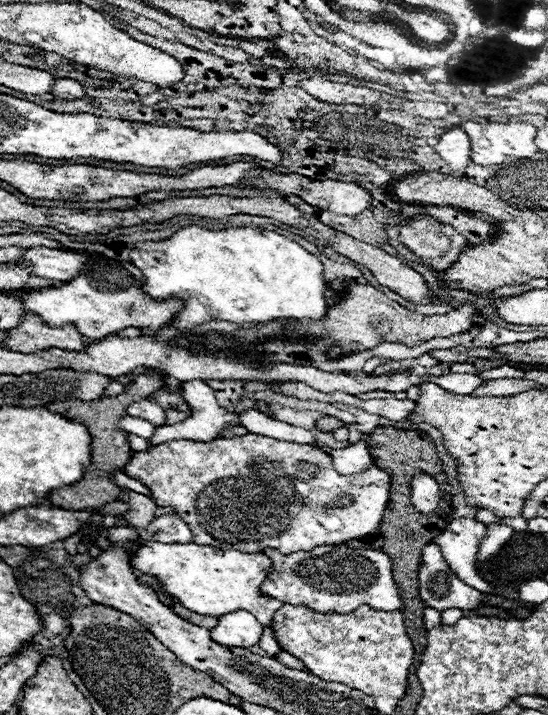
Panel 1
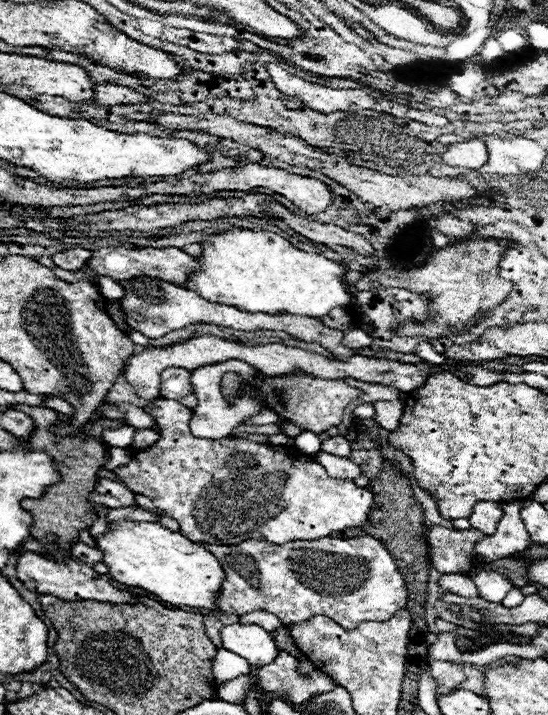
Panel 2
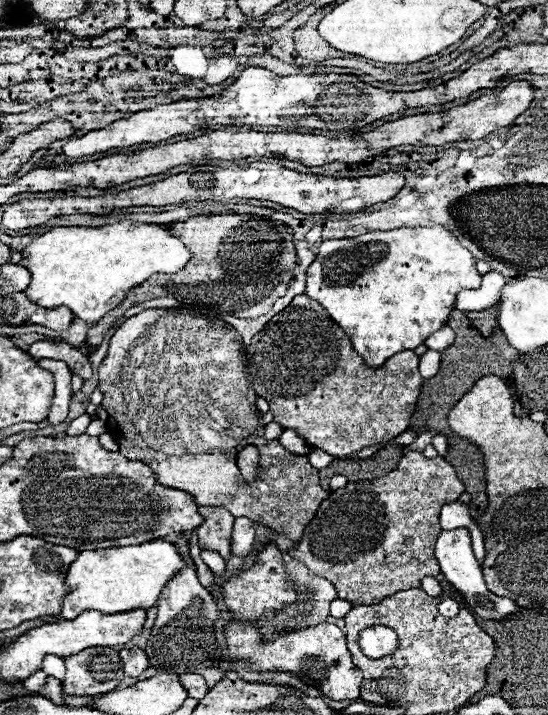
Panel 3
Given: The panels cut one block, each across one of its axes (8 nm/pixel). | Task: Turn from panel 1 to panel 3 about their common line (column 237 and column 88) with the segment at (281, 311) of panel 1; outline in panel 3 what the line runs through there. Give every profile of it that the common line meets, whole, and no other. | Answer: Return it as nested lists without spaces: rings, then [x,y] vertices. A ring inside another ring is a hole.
[[[122,220],[98,228],[52,228],[22,250],[20,264],[32,274],[32,284],[24,294],[42,308],[68,306],[76,318],[94,324],[152,274],[176,274],[186,268],[190,256],[190,250],[170,234],[166,224]]]

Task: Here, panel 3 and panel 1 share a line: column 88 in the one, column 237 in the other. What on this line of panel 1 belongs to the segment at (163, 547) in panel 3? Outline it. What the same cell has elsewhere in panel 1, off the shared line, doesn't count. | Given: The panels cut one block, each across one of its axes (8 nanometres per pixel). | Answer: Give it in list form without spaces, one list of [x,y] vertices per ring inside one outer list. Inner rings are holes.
[[[144,542],[136,556],[132,558],[132,566],[142,570],[144,574],[156,576],[168,594],[180,600],[180,604],[192,612],[208,614],[208,616],[224,616],[234,610],[246,610],[262,622],[262,626],[270,626],[272,616],[282,608],[282,602],[260,592],[262,582],[266,580],[272,560],[266,554],[246,554],[238,550],[222,552],[216,546],[204,544],[162,544],[162,542]]]

